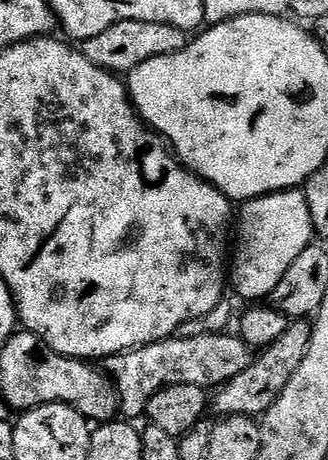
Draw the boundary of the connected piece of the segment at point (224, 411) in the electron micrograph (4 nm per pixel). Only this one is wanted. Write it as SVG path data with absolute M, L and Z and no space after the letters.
M305 318L305 319L296 319L296 320L291 321L290 324L288 325L288 329L284 329L284 333L282 334L282 336L280 336L279 339L275 341L275 343L272 344L272 346L265 348L265 350L263 350L261 354L259 354L259 355L262 355L259 357L259 359L257 356L257 358L251 361L250 364L248 365L248 369L244 369L244 373L240 373L236 377L232 377L229 383L223 383L221 387L217 388L215 395L218 395L218 396L216 396L215 399L213 396L213 399L212 399L212 411L215 411L216 413L215 416L225 417L228 415L248 415L251 417L261 417L265 415L266 410L268 410L269 407L271 407L271 405L274 404L274 402L278 400L278 398L280 397L280 393L284 393L284 385L288 385L288 381L292 381L293 375L296 374L296 369L300 369L300 361L304 361L304 353L308 353L308 345L310 344L311 341L312 341L311 320L309 318Z

